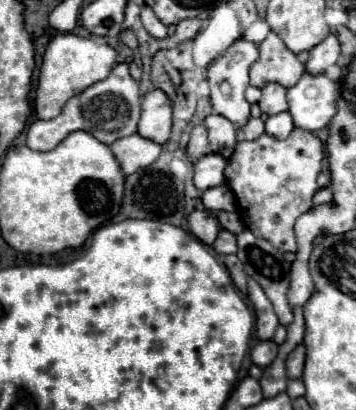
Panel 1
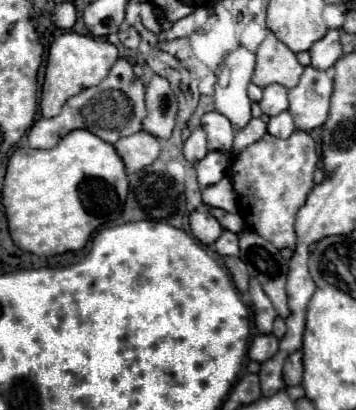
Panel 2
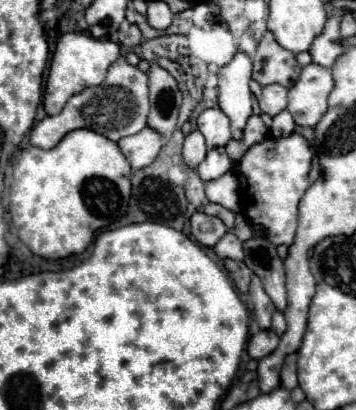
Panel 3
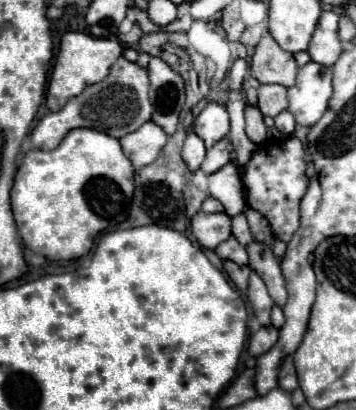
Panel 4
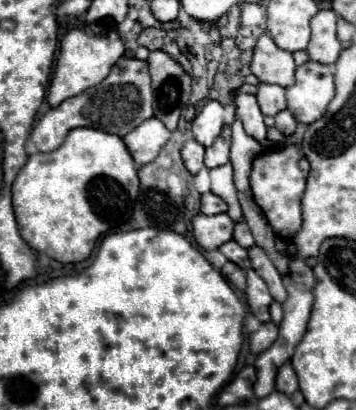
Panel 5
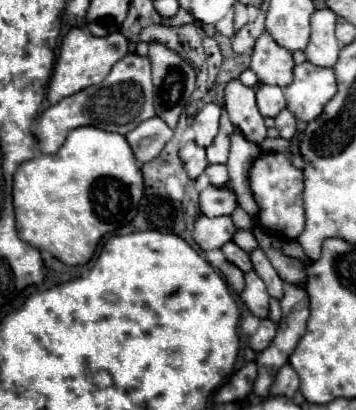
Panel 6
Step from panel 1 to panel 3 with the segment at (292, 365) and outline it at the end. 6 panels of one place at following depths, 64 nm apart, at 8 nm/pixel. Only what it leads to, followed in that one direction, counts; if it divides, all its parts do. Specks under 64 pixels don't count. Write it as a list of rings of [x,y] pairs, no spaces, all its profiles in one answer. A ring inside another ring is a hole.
[[[290,354],[284,360],[282,372],[280,372],[280,380],[282,380],[282,388],[294,390],[298,386],[298,378],[296,378],[296,356],[294,354]]]

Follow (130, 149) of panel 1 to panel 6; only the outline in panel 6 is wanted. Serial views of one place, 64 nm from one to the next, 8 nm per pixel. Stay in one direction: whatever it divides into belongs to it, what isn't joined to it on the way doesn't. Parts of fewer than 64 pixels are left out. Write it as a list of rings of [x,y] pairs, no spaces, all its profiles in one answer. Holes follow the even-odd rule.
[[[154,116],[154,118],[138,124],[132,132],[128,132],[126,140],[132,146],[136,160],[140,164],[144,164],[162,152],[162,148],[172,138],[172,134],[174,134],[172,128],[168,128],[168,124],[164,124],[164,120]]]

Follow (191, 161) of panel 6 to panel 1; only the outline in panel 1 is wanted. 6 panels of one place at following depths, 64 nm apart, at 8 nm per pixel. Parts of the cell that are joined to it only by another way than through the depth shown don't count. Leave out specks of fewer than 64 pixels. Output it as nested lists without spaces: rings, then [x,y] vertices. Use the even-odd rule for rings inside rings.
[[[194,126],[190,142],[186,146],[188,158],[190,160],[198,160],[198,158],[202,158],[208,152],[210,152],[210,148],[208,148],[208,138],[206,138],[206,128],[204,126]]]

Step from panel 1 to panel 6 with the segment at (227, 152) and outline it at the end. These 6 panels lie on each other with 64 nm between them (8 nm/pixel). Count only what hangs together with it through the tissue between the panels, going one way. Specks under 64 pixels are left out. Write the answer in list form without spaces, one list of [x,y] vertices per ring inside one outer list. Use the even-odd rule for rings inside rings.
[[[206,104],[192,120],[192,130],[196,132],[194,142],[202,148],[210,146],[214,136],[218,134],[218,120],[220,120],[220,106],[218,104]]]

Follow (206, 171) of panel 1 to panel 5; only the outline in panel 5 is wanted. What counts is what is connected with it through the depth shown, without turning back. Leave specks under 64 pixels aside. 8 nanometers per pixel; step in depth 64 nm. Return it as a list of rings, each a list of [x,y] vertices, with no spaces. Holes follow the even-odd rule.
[[[224,126],[224,132],[214,140],[212,148],[206,148],[206,168],[216,168],[222,164],[228,164],[228,152],[230,152],[230,126]]]

